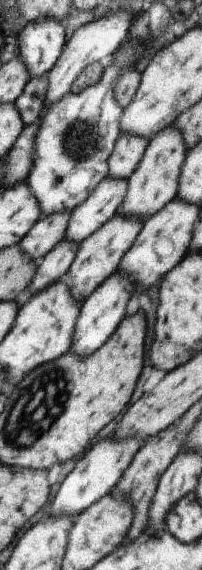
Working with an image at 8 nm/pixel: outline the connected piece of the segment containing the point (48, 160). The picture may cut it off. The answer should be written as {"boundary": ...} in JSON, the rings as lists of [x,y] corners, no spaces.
{"boundary":[[[137,39],[123,42],[104,62],[102,75],[96,83],[85,87],[81,93],[63,95],[42,115],[41,125],[33,139],[33,163],[26,179],[27,187],[39,205],[41,218],[73,210],[105,178],[107,157],[118,139],[119,119],[123,113],[113,99],[113,83],[119,75],[128,72],[139,57],[150,55],[157,46],[157,41],[150,42],[151,51],[144,53],[144,45]]]}

